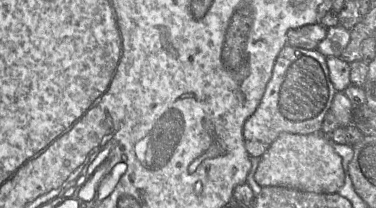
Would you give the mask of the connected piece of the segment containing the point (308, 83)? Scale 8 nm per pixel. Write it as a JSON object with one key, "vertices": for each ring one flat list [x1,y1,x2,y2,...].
{"vertices":[[288,44,276,58,271,78,256,111,245,121,243,138,250,157,261,157,282,133,322,133,322,123,336,93,326,64,317,49,306,50]]}

